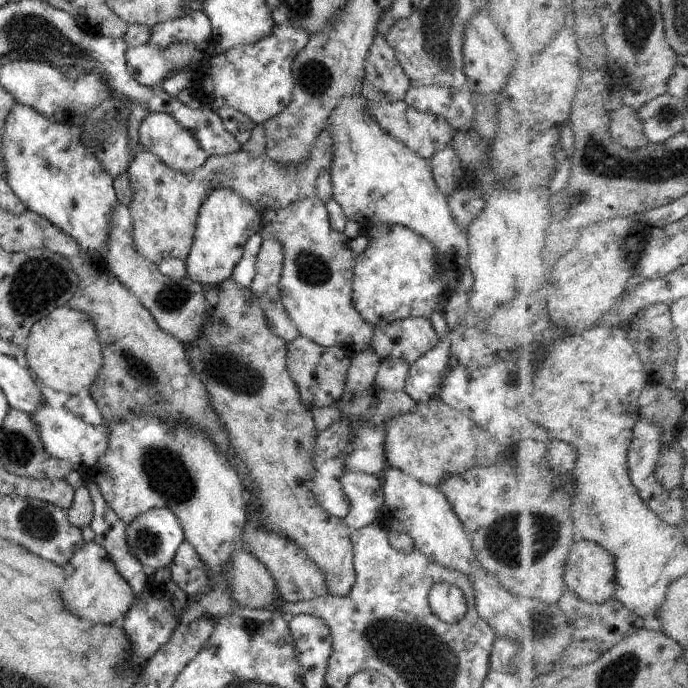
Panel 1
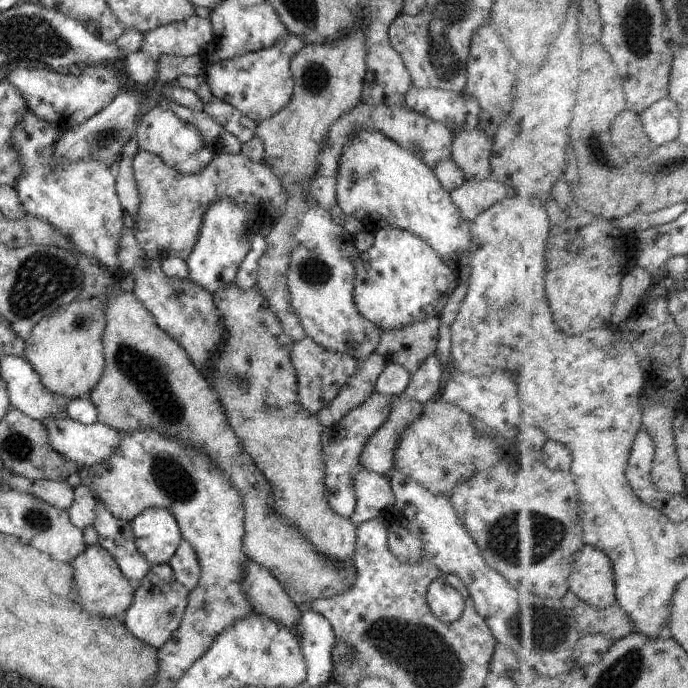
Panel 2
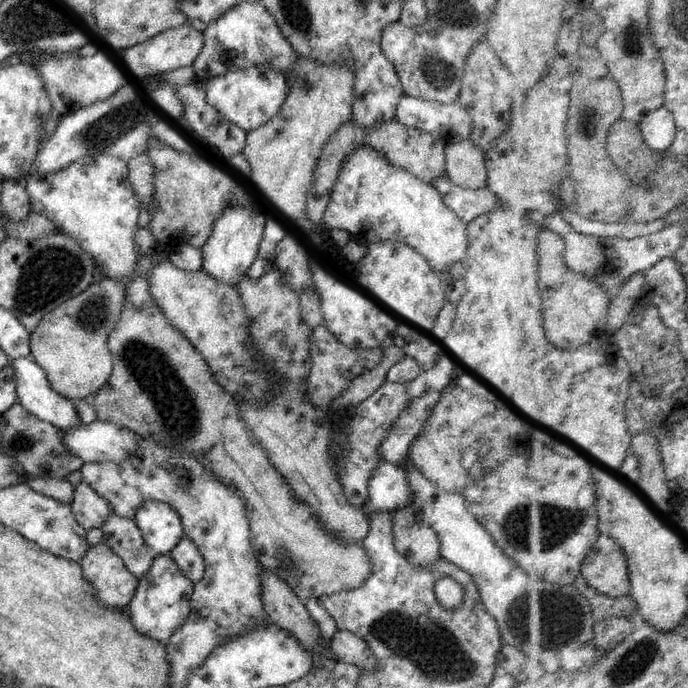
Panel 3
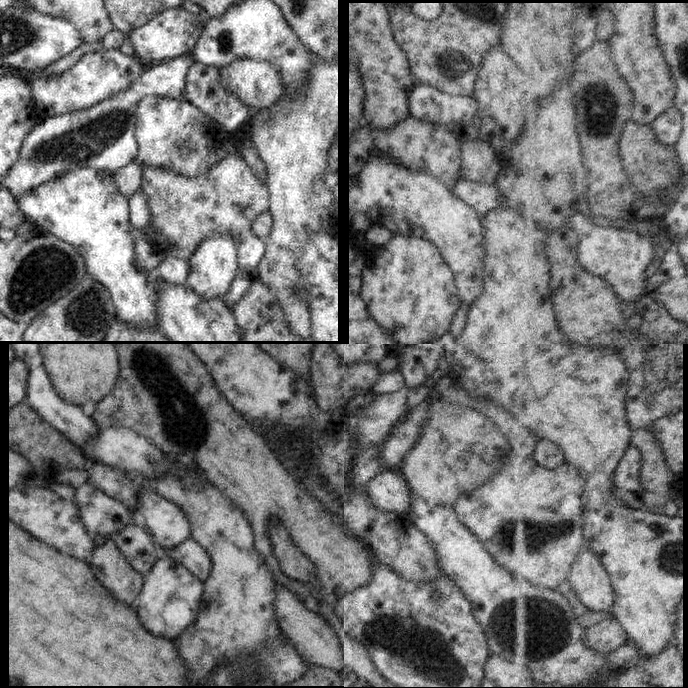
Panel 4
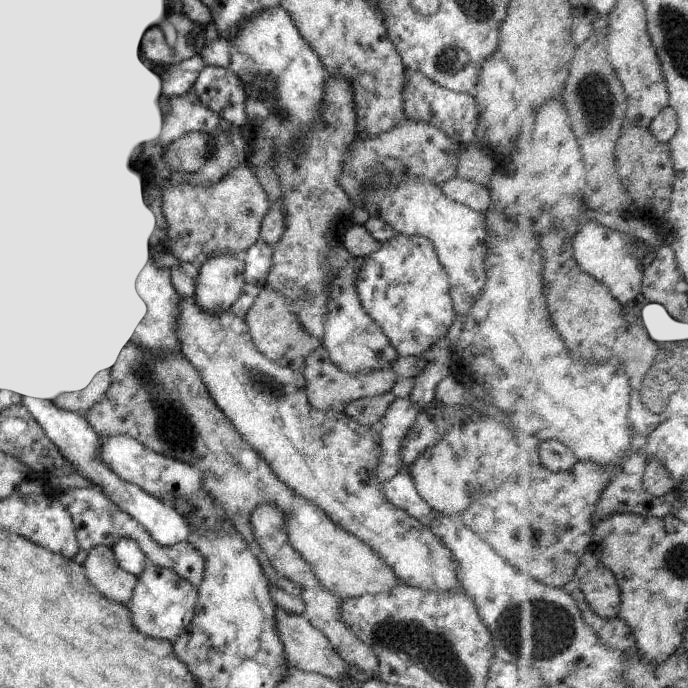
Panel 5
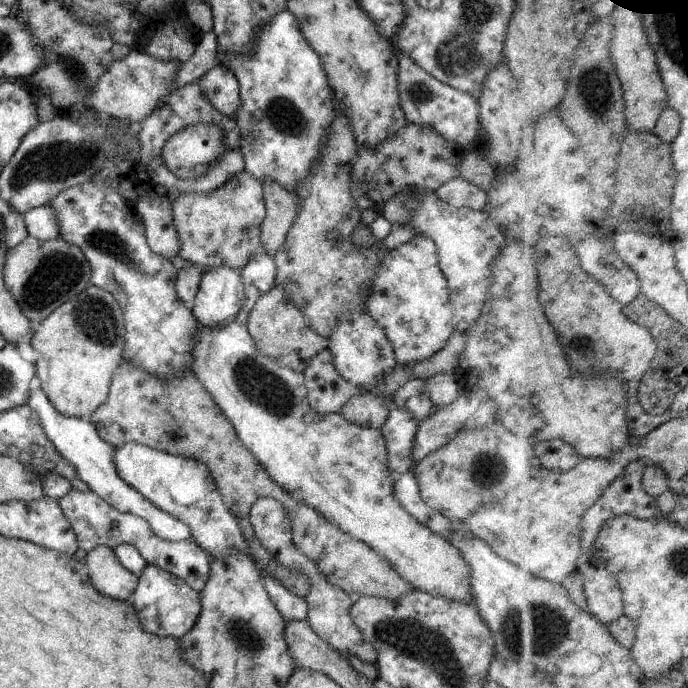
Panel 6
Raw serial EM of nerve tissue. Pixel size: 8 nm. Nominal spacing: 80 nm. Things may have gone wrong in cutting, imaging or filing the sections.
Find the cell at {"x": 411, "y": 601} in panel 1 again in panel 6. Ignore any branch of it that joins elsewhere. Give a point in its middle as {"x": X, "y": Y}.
{"x": 424, "y": 643}

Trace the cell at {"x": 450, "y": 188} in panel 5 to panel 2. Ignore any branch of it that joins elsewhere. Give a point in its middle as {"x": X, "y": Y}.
{"x": 472, "y": 198}

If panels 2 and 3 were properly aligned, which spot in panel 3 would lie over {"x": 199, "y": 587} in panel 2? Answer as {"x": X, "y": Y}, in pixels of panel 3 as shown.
{"x": 202, "y": 584}

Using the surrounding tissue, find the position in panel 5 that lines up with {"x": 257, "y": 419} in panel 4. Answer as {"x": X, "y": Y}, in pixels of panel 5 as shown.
{"x": 249, "y": 421}

